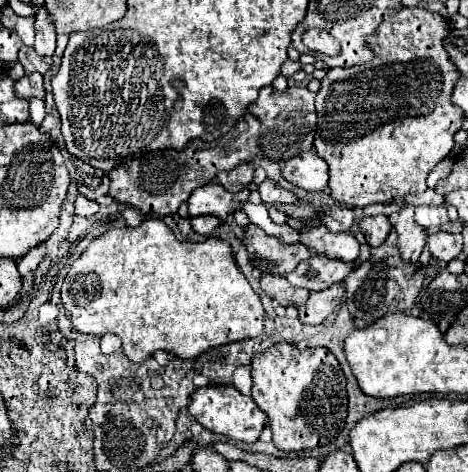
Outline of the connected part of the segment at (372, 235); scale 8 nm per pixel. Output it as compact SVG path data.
M385 215L363 217L363 219L359 221L359 227L361 227L361 233L365 235L365 239L367 239L367 243L369 243L371 247L383 245L385 239L387 239L387 235L389 235L389 231L393 229L389 217L385 217Z

